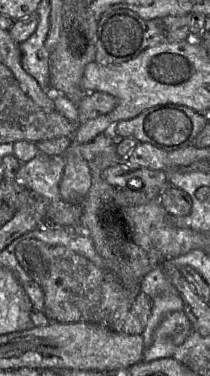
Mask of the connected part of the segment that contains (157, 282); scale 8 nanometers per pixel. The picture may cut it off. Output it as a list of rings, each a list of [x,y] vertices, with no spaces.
[[[161,267],[153,269],[142,279],[141,290],[148,294],[153,302],[152,311],[141,333],[145,350],[152,345],[154,332],[161,322],[169,314],[182,311],[184,301]]]

